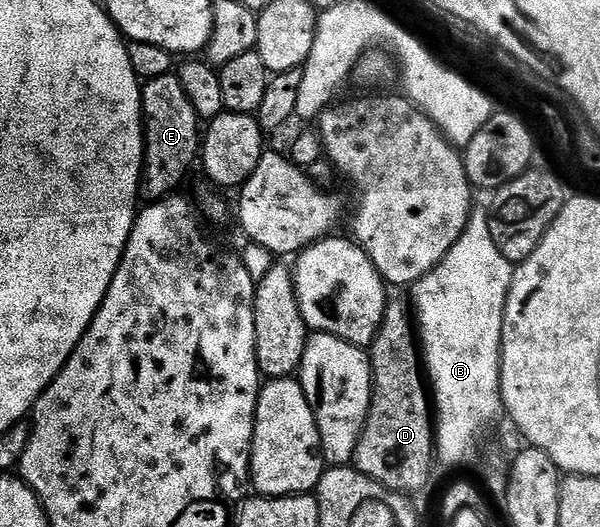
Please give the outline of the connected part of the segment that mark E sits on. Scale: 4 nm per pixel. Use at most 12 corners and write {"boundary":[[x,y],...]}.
{"boundary":[[173,73],[144,82],[146,202],[176,194],[203,133]]}

